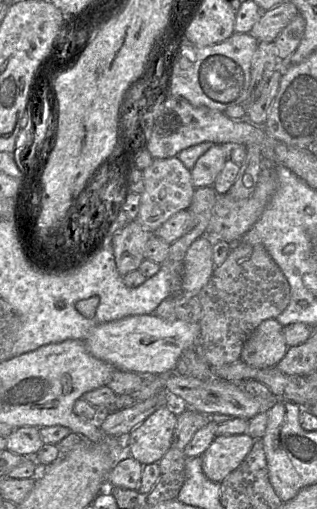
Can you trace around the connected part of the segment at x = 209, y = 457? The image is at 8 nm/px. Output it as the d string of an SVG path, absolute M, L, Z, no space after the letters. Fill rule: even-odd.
M245 434L216 436L201 455L205 476L221 483L242 463L253 443L254 439Z

